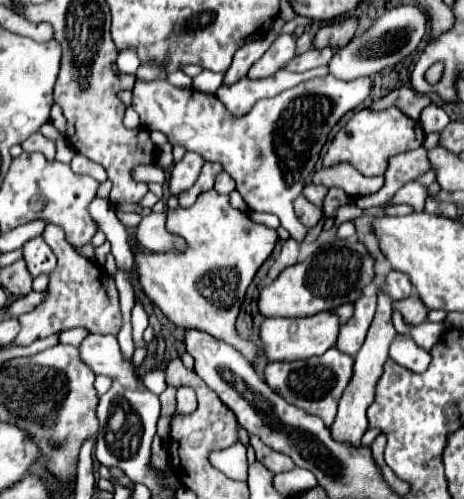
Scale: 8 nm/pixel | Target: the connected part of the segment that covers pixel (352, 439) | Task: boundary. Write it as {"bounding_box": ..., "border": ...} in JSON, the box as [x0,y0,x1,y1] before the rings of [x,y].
{"bounding_box":[331,290,397,448],"border":[[[379,290],[377,292],[377,312],[375,312],[373,324],[371,324],[371,328],[367,332],[367,338],[365,338],[363,348],[355,356],[353,380],[349,382],[349,388],[345,388],[345,392],[341,396],[339,412],[337,412],[337,418],[335,418],[333,426],[331,426],[331,436],[337,442],[347,442],[347,444],[359,448],[361,446],[361,438],[363,438],[363,434],[369,428],[367,408],[375,400],[375,386],[377,386],[377,382],[379,382],[379,378],[383,374],[383,364],[389,360],[389,346],[397,338],[397,330],[393,326],[391,314],[393,314],[393,300],[383,290]]]}

